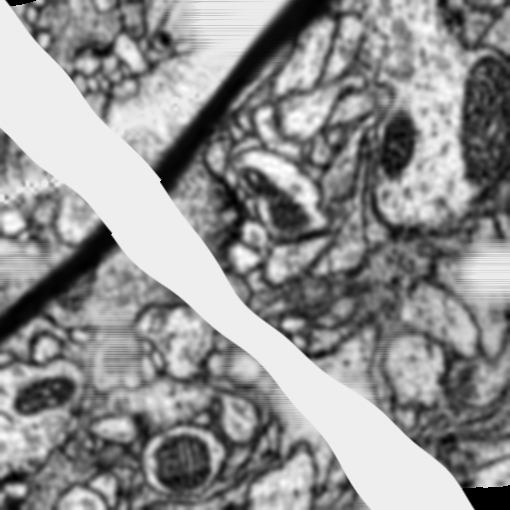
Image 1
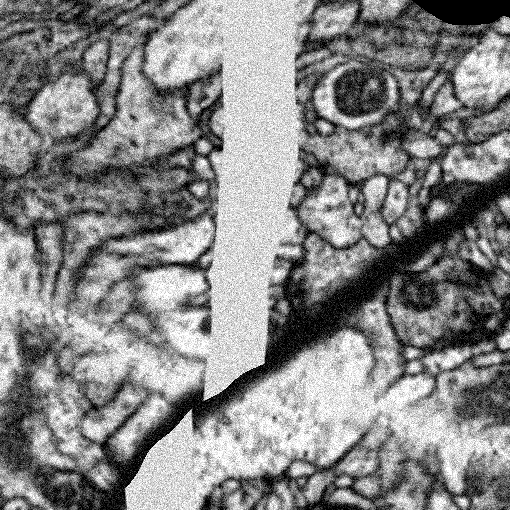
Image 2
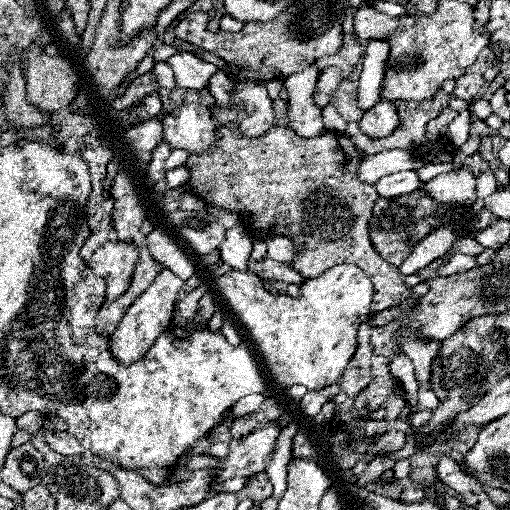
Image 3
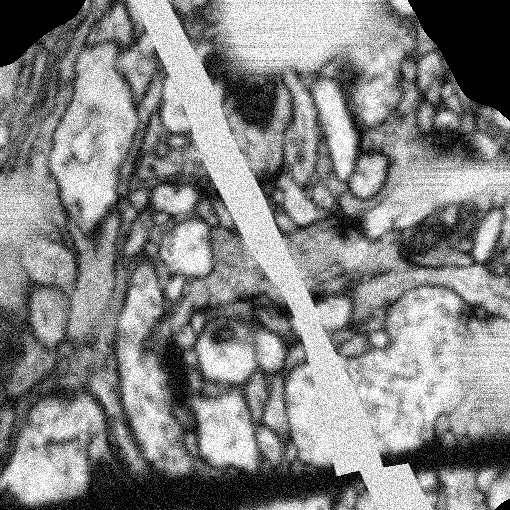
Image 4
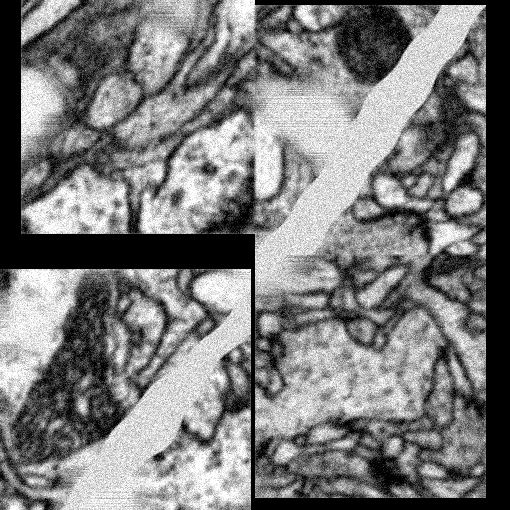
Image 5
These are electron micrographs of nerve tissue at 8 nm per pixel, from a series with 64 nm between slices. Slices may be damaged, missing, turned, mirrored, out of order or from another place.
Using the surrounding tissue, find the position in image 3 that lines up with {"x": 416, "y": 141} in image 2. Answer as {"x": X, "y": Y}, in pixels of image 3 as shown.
{"x": 353, "y": 18}

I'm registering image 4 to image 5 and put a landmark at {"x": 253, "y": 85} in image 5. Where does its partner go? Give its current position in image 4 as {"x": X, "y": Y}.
{"x": 136, "y": 255}

